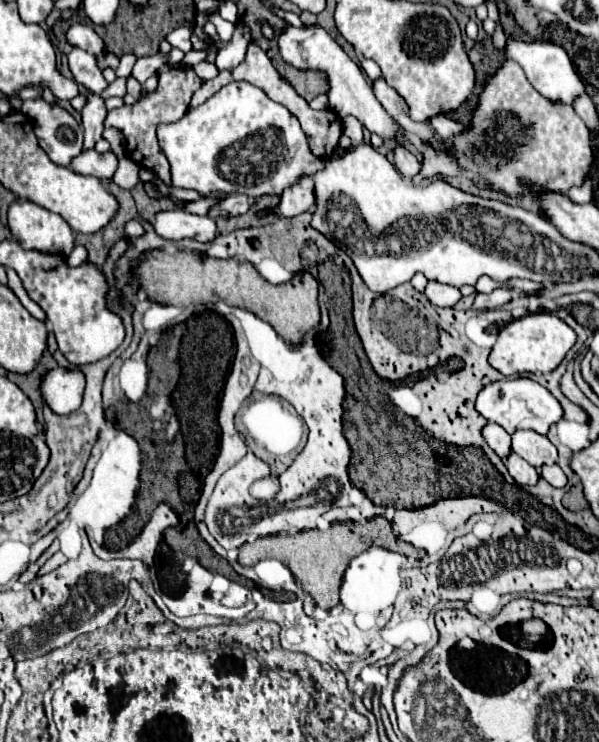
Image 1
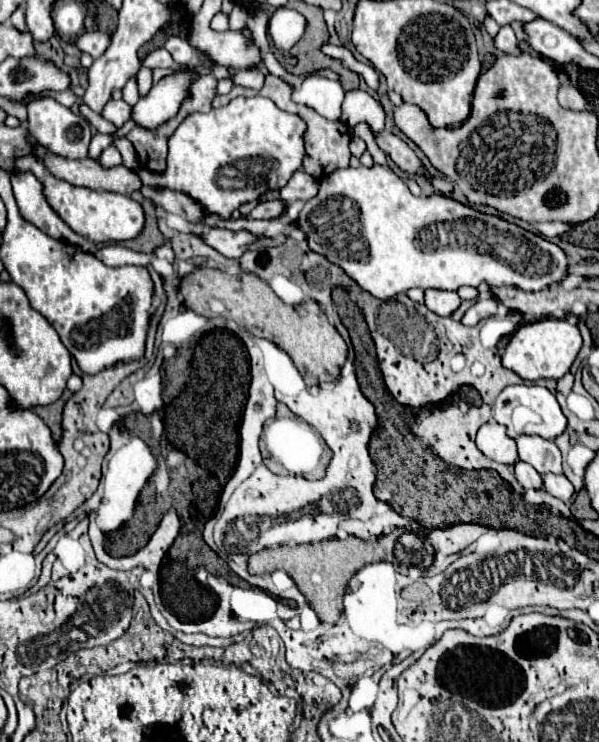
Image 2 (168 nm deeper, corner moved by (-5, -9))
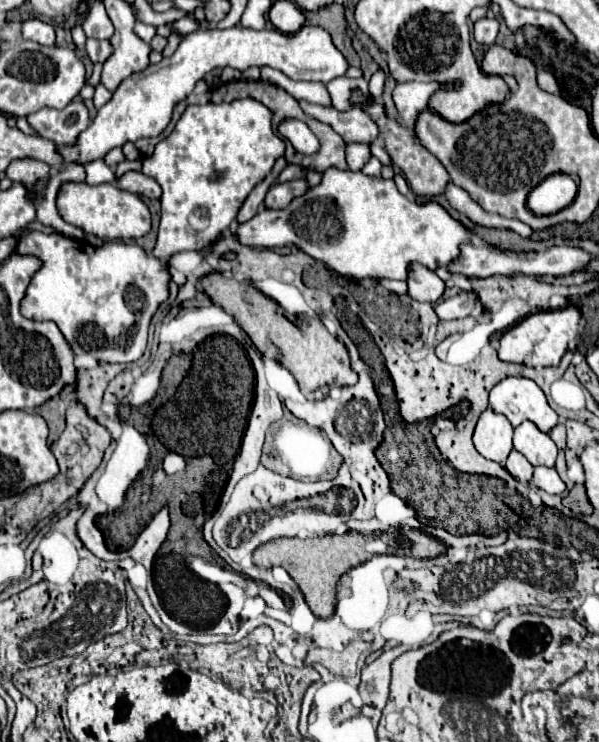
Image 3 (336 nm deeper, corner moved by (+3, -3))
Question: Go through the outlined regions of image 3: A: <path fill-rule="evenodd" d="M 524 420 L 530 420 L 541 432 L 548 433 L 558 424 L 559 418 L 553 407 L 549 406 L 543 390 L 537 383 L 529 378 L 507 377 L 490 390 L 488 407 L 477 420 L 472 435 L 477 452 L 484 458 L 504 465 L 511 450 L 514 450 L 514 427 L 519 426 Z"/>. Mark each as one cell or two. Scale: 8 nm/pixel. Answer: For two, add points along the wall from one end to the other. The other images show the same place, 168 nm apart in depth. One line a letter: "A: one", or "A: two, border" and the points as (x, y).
A: two, border (487, 407), (503, 415), (514, 426)

